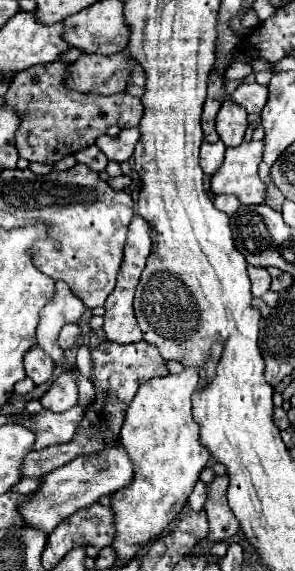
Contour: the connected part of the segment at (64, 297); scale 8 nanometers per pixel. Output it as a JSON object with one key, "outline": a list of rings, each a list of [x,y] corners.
{"outline":[[[58,281],[56,299],[40,311],[40,323],[36,331],[38,345],[46,351],[46,355],[54,359],[54,363],[66,363],[64,349],[58,345],[60,329],[68,323],[78,323],[84,311],[84,303],[80,303],[80,299],[72,295],[70,287],[64,281]]]}

